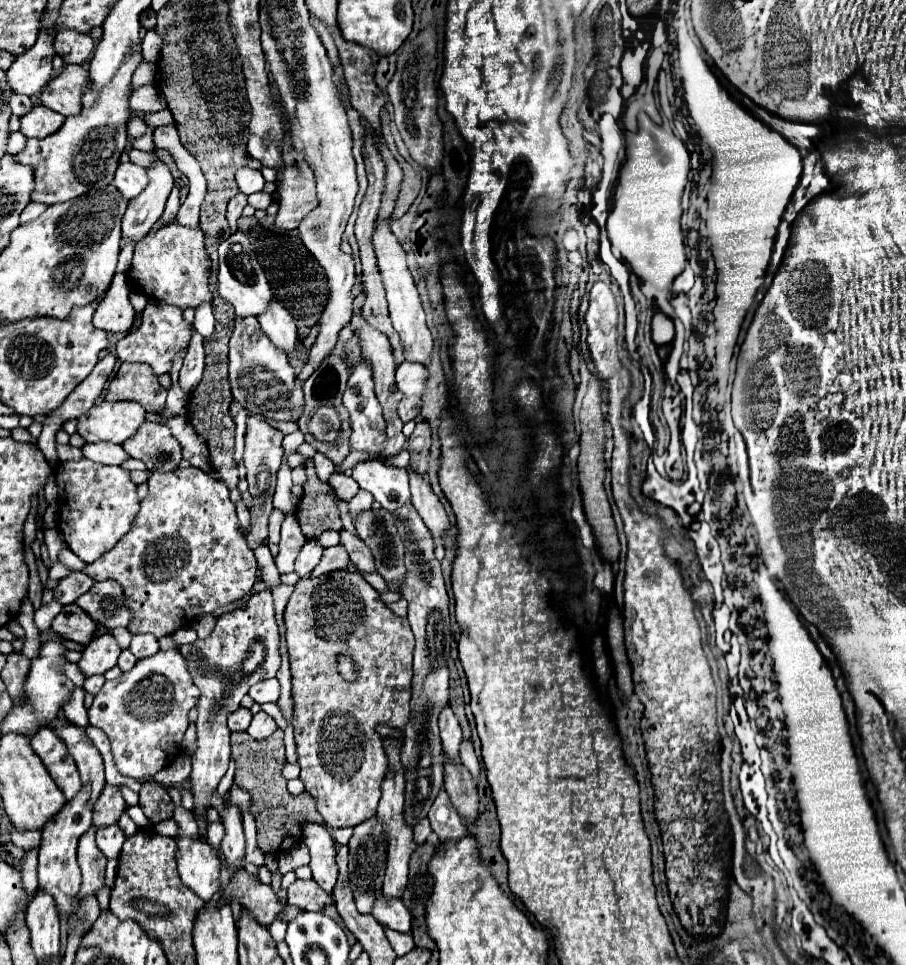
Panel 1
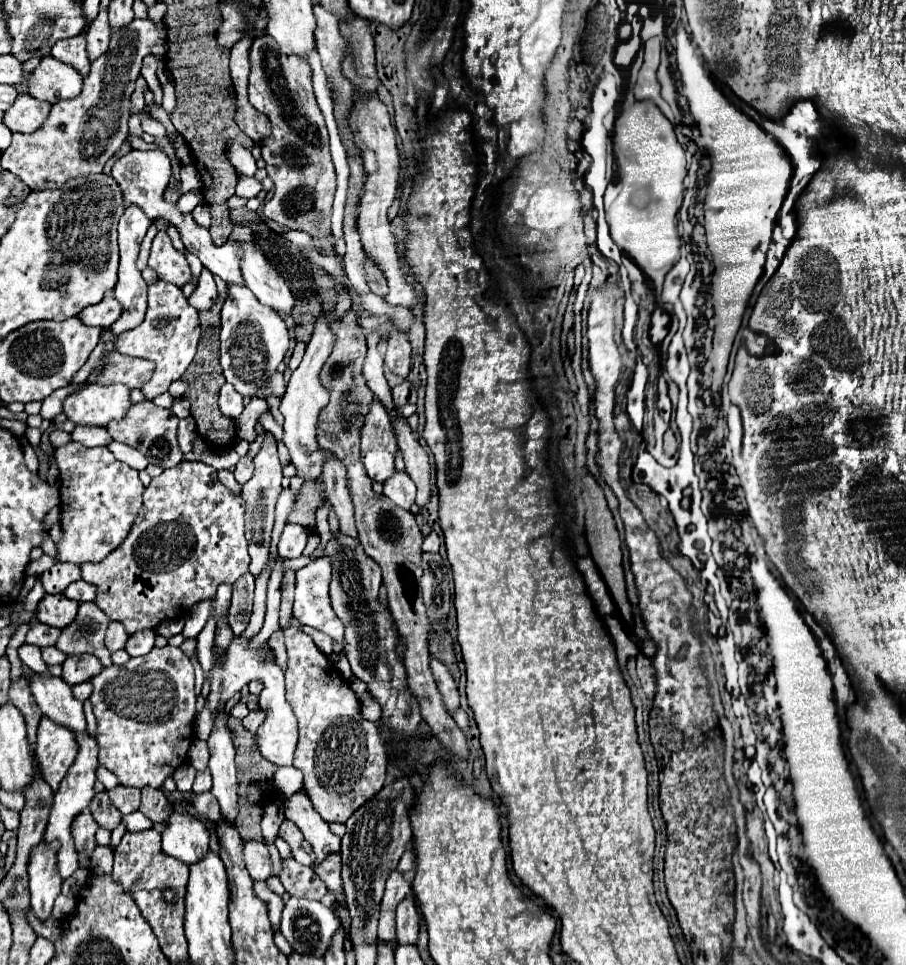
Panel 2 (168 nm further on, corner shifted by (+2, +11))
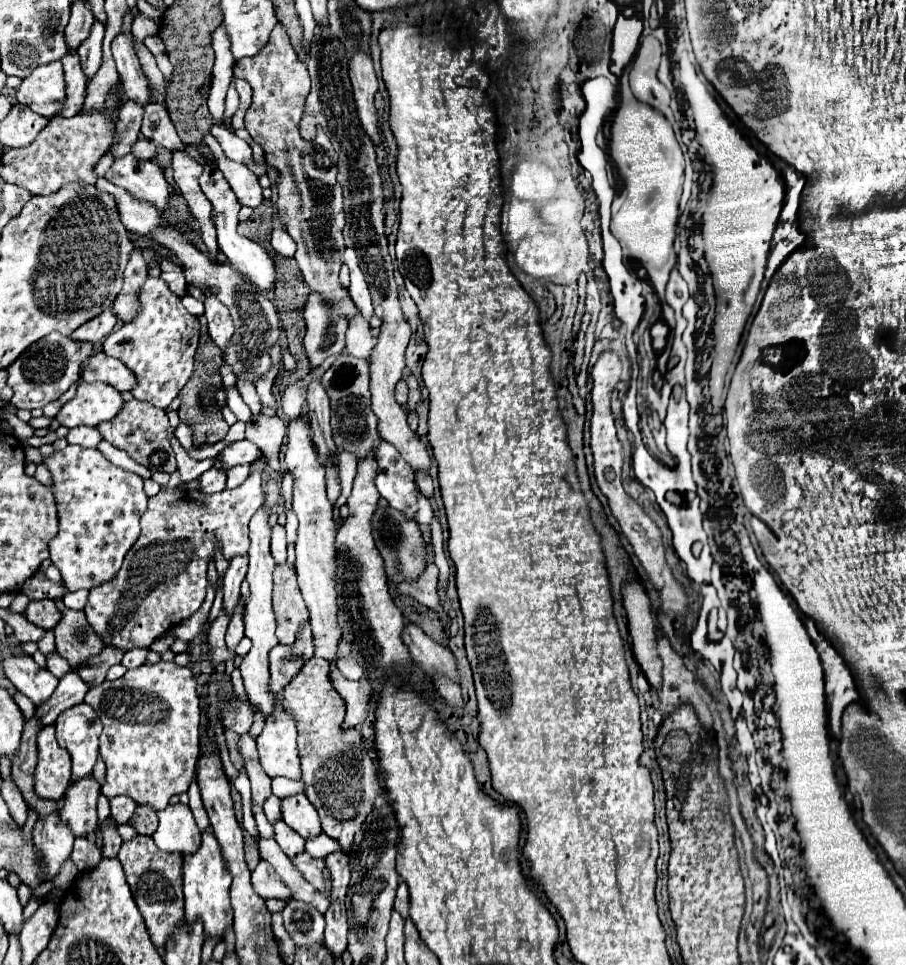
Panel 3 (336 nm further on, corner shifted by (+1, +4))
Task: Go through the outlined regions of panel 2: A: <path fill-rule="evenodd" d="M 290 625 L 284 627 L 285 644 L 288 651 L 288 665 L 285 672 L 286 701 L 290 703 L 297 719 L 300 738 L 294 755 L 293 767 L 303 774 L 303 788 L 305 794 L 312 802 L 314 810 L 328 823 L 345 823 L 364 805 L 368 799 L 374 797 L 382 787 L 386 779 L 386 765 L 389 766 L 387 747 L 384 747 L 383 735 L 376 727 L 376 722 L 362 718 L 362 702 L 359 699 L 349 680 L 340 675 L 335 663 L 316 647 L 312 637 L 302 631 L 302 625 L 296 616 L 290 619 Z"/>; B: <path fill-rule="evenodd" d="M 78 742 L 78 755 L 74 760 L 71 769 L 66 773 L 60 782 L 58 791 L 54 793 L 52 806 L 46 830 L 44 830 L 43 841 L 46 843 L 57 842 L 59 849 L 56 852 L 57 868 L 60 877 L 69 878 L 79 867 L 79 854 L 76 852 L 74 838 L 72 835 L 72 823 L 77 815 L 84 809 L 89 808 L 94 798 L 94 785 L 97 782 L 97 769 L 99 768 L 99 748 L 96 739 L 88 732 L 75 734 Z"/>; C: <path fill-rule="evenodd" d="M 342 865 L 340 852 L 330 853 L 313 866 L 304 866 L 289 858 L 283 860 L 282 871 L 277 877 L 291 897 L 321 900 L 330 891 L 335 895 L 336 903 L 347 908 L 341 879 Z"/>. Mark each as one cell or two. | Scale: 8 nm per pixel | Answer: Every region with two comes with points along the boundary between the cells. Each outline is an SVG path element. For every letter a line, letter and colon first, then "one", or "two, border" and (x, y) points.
A: one
B: one
C: two, border (313, 866), (313, 871), (324, 883), (327, 890)

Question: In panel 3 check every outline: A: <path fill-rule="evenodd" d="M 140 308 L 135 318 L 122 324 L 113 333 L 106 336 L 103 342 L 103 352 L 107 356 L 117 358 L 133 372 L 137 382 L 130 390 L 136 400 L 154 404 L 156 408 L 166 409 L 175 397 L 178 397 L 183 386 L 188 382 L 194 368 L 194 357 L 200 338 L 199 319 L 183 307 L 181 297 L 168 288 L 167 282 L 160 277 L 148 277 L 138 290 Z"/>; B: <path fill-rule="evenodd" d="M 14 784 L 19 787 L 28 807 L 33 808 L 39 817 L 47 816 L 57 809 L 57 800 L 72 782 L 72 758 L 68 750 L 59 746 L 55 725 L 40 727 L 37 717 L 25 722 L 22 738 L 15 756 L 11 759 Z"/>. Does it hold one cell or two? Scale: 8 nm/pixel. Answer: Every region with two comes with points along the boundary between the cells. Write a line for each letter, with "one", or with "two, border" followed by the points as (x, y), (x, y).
A: one
B: two, border (42, 728), (35, 740), (33, 789), (40, 798), (55, 802)

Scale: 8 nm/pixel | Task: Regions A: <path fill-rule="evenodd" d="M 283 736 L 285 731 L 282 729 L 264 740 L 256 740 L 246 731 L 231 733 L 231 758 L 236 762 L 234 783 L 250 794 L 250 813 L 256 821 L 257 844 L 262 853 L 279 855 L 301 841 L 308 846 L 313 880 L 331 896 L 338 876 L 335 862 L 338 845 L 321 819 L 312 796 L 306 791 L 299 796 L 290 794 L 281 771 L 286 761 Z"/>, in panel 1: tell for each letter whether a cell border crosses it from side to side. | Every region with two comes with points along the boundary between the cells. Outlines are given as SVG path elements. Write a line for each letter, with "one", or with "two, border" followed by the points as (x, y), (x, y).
A: two, border (324, 825), (307, 821), (300, 828), (301, 841)

